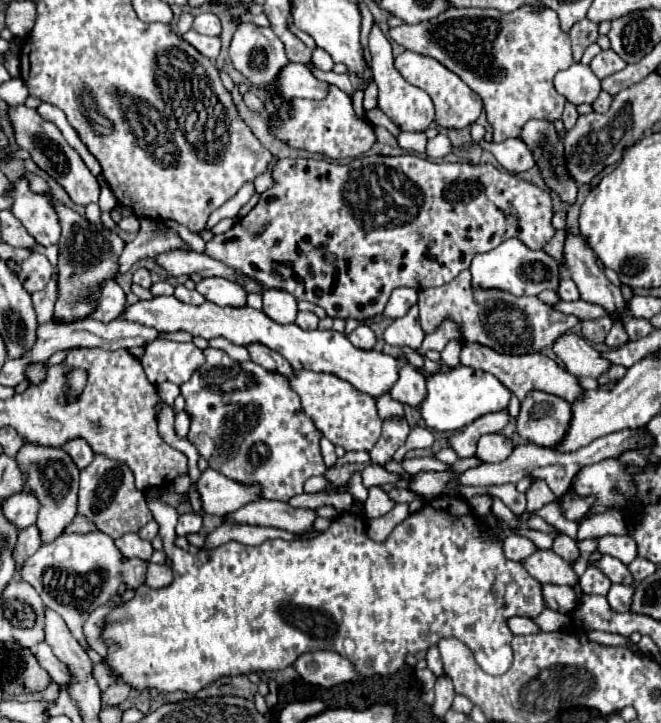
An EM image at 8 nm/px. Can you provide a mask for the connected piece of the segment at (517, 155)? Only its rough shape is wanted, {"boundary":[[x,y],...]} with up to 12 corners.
{"boundary":[[519,138],[498,144],[480,140],[511,174],[533,168],[533,154]]}

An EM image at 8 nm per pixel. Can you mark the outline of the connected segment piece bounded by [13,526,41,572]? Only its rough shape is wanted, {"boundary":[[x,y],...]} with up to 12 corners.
{"boundary":[[37,526],[19,532],[13,558],[17,572],[39,548]]}

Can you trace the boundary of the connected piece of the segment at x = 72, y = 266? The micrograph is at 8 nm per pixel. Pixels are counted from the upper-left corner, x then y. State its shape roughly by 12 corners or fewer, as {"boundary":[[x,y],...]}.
{"boundary":[[43,178],[31,190],[59,214],[55,318],[85,318],[87,294],[115,278],[125,242],[57,204]]}

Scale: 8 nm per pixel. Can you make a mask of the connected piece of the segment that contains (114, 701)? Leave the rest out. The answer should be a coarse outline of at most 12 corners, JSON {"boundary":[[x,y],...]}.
{"boundary":[[127,684],[109,686],[101,698],[105,706],[119,706],[127,700]]}

